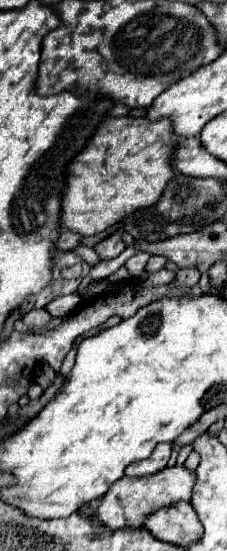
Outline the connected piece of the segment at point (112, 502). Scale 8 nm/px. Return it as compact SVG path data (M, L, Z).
M166 466L160 470L160 474L152 474L150 478L120 478L110 486L110 490L104 494L104 500L100 502L100 508L96 510L96 518L104 522L104 526L118 530L124 526L138 528L144 524L146 516L162 506L176 504L178 500L190 500L192 486L196 484L196 474L188 470L186 466Z

